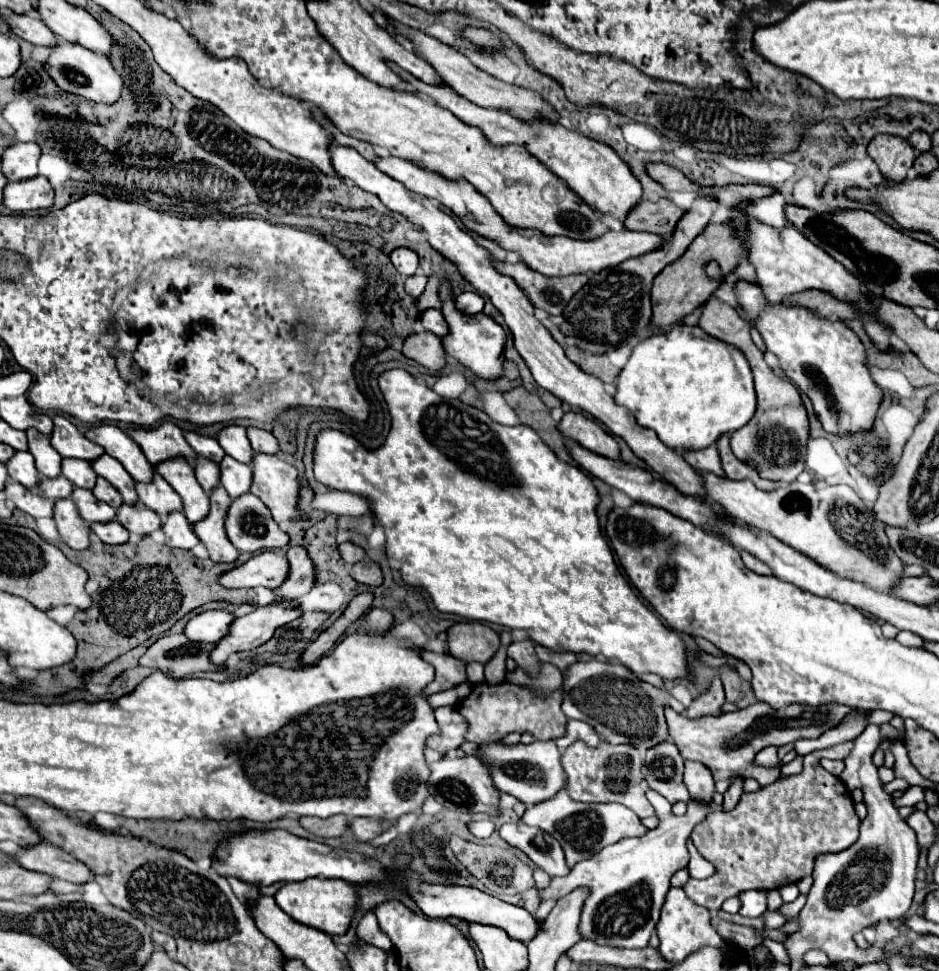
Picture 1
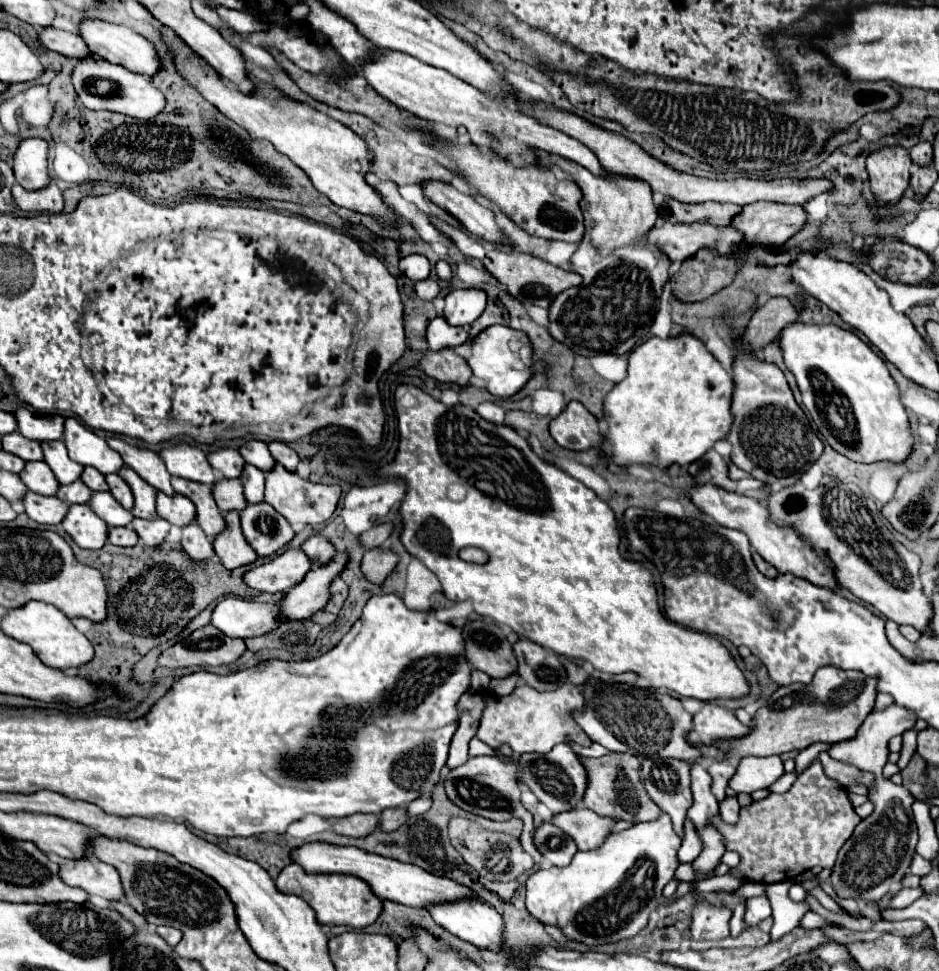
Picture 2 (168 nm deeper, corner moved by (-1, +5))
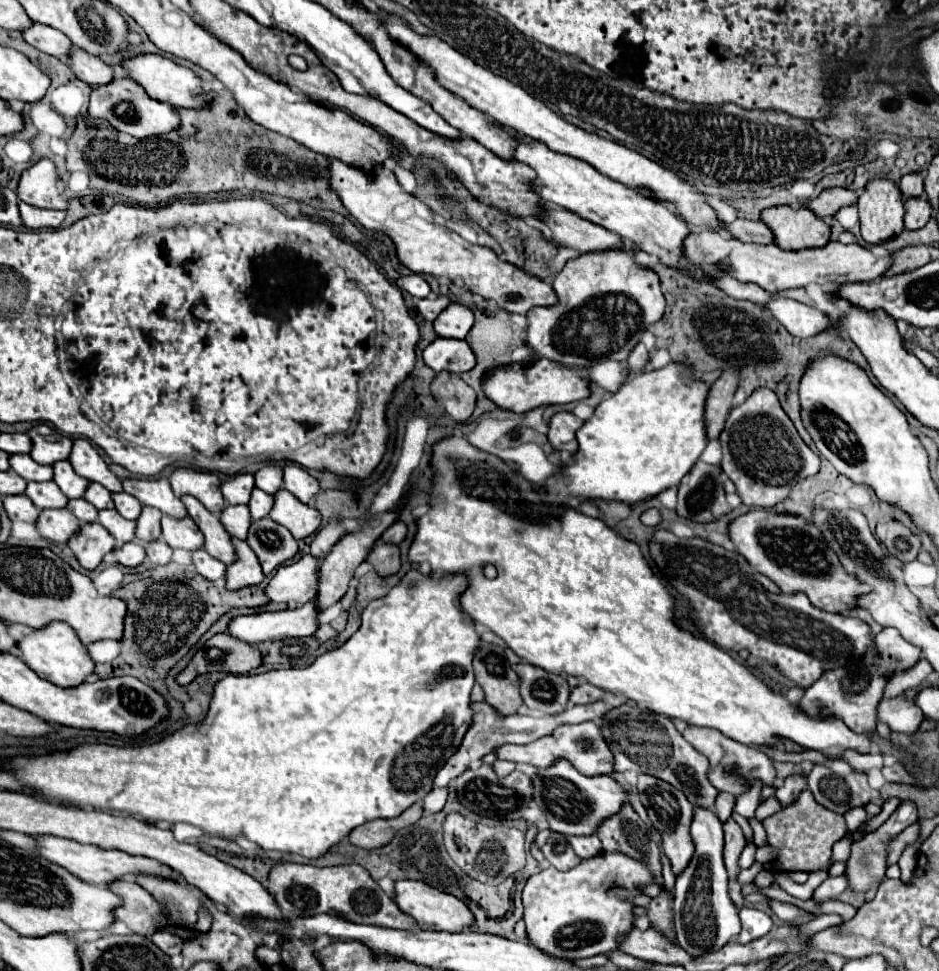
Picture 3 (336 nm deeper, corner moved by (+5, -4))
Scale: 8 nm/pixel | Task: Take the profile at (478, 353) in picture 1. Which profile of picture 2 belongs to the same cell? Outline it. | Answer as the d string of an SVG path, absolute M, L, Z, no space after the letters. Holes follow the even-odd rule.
M490 326L488 330L480 332L478 338L470 340L472 344L472 358L468 366L472 368L474 376L486 382L486 390L498 398L510 398L518 394L528 380L532 378L532 364L534 364L534 350L530 338L524 332L516 332L506 326Z

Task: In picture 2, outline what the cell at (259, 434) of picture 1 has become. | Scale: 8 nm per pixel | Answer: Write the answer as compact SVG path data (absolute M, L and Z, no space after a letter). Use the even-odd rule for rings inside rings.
M270 442L268 450L276 458L276 462L280 462L286 470L296 472L296 468L300 464L300 456L296 454L296 450L292 450L288 444L282 444L282 442Z

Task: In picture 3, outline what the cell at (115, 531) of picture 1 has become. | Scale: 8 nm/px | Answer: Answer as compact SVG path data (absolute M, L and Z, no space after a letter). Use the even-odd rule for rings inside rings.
M138 541L124 543L124 545L116 547L112 553L114 553L116 561L120 565L124 565L124 567L136 567L136 565L140 565L144 561L144 555L146 555L142 543L138 543Z

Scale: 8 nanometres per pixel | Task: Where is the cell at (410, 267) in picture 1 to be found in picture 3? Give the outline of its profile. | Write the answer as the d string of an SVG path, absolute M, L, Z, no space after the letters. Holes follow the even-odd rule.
M416 273L406 275L406 277L398 277L398 279L396 279L396 285L398 285L400 289L408 291L412 297L428 297L428 295L430 295L428 283L426 283L420 275L416 275Z

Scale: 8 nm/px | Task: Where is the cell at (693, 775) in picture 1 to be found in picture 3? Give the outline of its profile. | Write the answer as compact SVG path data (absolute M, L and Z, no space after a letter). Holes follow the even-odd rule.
M704 807L694 809L690 825L690 837L694 843L694 855L688 867L676 877L674 887L674 929L676 941L690 955L704 955L706 951L722 949L740 931L738 909L728 897L728 873L722 863L724 833L720 819Z

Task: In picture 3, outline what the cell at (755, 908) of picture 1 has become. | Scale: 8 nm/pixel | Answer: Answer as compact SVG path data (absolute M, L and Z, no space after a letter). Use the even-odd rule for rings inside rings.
M742 907L740 921L742 921L742 931L738 935L738 943L750 943L750 941L766 935L774 925L774 921L770 919L768 913L754 909L754 907Z

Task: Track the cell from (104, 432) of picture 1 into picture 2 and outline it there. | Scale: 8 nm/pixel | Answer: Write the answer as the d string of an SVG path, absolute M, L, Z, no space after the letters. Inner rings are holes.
M106 438L108 446L112 450L116 450L122 458L124 458L124 464L128 468L132 468L142 480L146 480L150 486L154 486L156 490L164 492L166 496L174 496L174 488L170 484L170 474L162 462L162 458L150 450L140 450L132 444L126 444L124 440L120 438Z

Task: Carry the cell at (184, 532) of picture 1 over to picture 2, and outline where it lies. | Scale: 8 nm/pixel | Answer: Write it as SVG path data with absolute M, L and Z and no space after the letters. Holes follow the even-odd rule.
M188 524L182 528L182 546L192 560L208 560L214 556L212 538L208 538L198 524Z

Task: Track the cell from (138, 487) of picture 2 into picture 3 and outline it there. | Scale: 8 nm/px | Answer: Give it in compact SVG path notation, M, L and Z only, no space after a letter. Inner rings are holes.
M142 507L140 517L136 519L136 537L142 543L148 543L150 539L158 539L160 537L160 517L162 513L154 507Z

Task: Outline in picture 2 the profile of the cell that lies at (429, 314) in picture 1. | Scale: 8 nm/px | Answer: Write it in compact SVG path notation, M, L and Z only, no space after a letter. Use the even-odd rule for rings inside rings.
M438 316L430 322L426 340L428 340L430 350L436 352L436 350L442 350L442 348L454 348L454 346L464 344L468 340L468 334L462 326L460 328L450 326L442 316Z

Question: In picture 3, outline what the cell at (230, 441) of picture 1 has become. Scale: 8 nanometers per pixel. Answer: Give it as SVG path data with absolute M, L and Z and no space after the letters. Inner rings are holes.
M266 465L254 473L254 479L256 479L258 489L274 495L274 491L282 487L282 469L280 465Z

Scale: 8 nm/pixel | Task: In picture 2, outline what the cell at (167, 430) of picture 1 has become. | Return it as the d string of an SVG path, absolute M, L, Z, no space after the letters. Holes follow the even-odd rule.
M178 444L178 446L162 450L160 458L166 462L166 468L172 476L200 482L210 488L218 482L218 474L214 474L212 466L208 464L206 454L200 448Z

